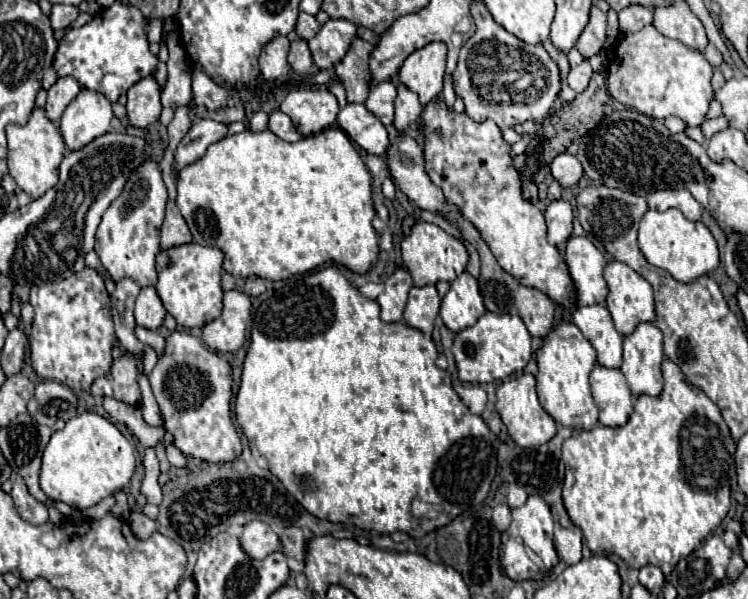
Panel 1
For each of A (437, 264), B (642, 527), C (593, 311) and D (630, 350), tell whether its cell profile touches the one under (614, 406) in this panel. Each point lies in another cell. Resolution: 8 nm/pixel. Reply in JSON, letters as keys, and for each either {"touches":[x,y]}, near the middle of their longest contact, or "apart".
{"A":"apart","B":{"touches":[624,423]},"C":{"touches":[607,366]},"D":{"touches":[626,383]}}

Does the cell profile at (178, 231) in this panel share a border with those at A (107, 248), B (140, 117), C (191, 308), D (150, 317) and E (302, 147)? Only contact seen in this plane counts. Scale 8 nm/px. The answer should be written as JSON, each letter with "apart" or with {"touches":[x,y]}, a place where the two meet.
{"A":{"touches":[161,224]},"B":"apart","C":{"touches":[175,246]},"D":"apart","E":{"touches":[184,220]}}

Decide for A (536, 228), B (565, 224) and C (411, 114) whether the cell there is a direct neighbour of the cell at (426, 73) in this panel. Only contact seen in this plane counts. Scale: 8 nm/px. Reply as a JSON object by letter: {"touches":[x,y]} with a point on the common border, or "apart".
{"A":{"touches":[431,100]},"B":"apart","C":{"touches":[410,90]}}

